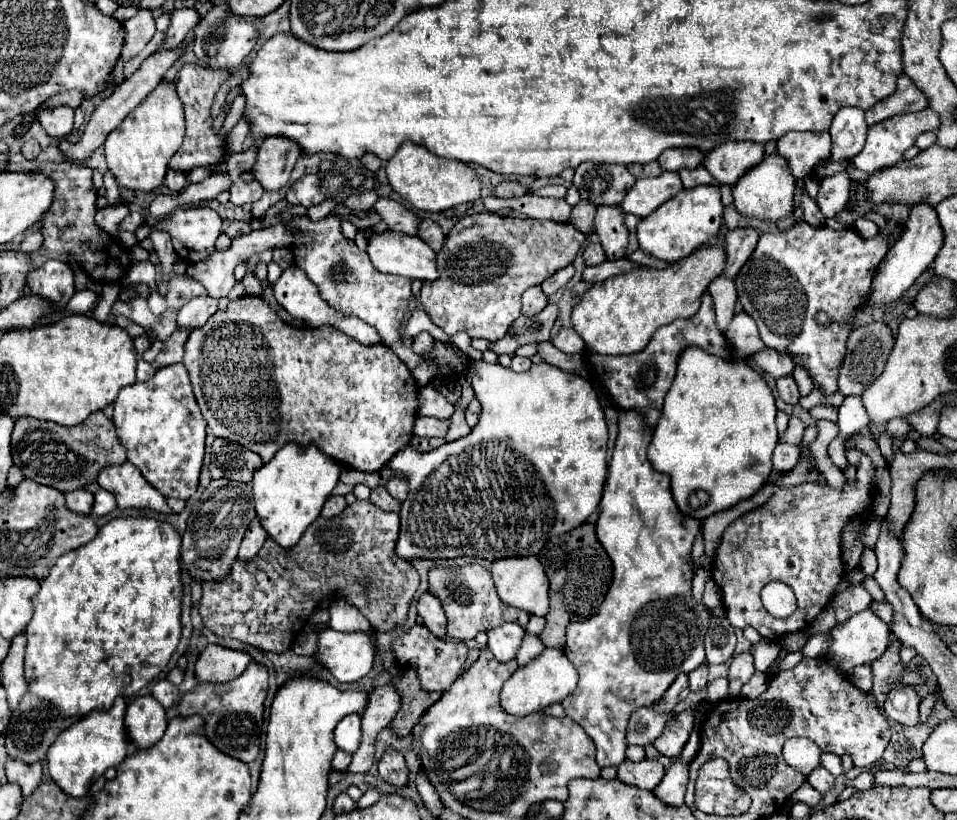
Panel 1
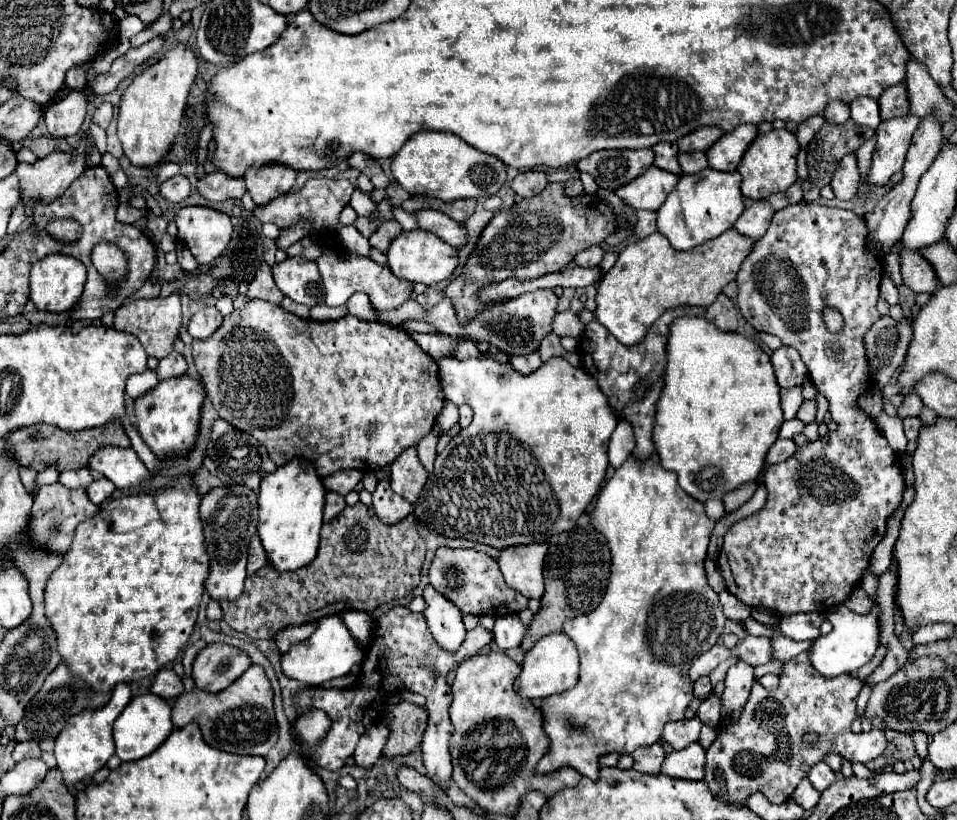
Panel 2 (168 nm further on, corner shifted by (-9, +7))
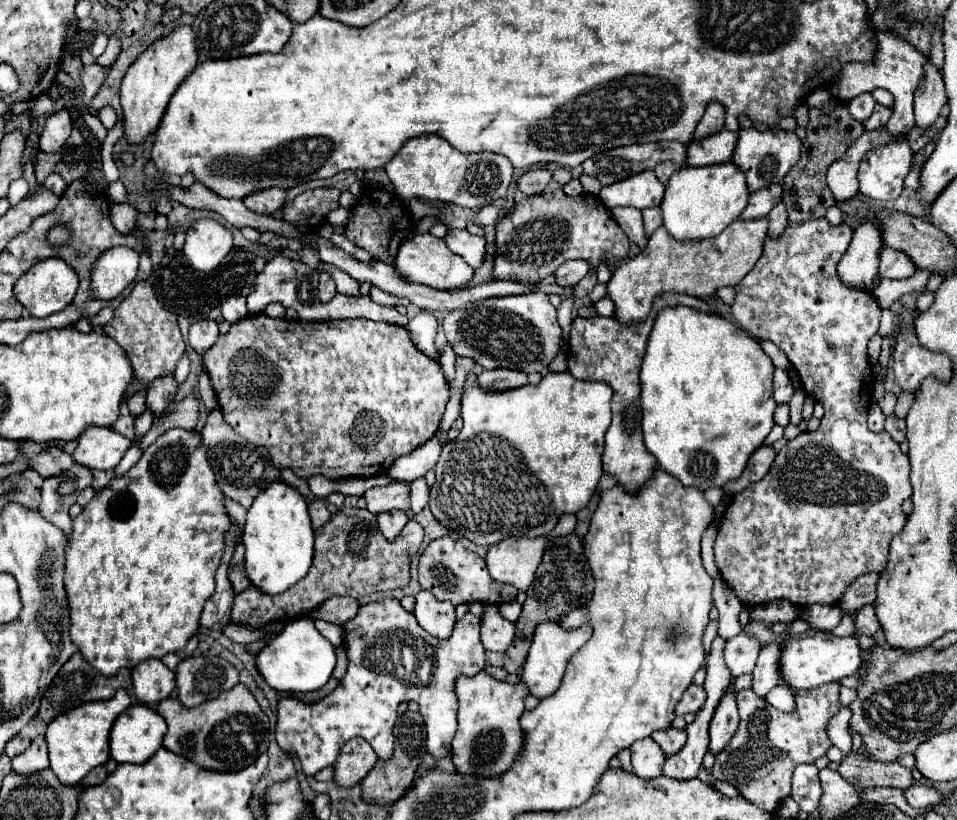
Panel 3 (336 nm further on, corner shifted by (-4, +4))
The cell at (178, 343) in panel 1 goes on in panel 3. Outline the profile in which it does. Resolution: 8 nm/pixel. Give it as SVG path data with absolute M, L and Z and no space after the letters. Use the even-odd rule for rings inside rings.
M174 376L158 378L158 382L154 380L154 384L150 386L148 396L146 396L146 408L148 408L154 416L162 414L162 412L168 408L168 404L172 402L176 390L178 390L178 386L176 386Z

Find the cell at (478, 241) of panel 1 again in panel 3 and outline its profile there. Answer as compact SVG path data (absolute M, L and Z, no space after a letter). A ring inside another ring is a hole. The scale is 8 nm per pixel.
M562 190L528 196L516 202L516 206L496 226L496 260L494 278L512 280L522 284L536 284L556 272L566 260L586 260L590 268L598 268L600 262L614 266L626 258L630 242L620 226L610 216L608 208L598 196L578 194L566 196Z

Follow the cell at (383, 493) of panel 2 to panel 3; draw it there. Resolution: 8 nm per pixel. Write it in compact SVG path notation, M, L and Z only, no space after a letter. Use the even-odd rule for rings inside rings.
M390 510L390 512L382 512L376 516L378 520L378 530L382 532L382 536L386 540L394 540L398 538L398 534L402 532L402 528L408 524L408 516L400 510Z

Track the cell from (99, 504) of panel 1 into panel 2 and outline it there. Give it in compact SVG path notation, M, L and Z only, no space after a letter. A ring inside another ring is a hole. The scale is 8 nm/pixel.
M105 477L93 481L93 483L87 487L87 495L89 495L89 499L91 499L95 505L101 505L105 499L109 499L113 491L115 491L115 485L113 485L109 479L105 479Z

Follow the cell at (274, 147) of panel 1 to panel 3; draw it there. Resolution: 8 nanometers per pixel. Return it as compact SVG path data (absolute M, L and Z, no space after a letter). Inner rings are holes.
M270 188L270 190L262 190L262 192L256 192L256 194L250 194L244 204L248 210L256 212L256 214L274 214L276 210L282 208L284 204L284 198L286 198L286 190L280 190L280 188Z

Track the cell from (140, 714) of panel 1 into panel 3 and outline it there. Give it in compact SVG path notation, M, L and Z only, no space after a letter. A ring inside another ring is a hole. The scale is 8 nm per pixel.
M144 704L120 714L110 732L110 756L118 764L142 764L160 746L166 734L164 718Z

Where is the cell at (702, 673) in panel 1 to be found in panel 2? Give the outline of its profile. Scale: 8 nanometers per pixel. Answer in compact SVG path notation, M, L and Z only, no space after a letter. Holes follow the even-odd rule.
M699 677L699 679L693 683L693 691L695 691L695 695L701 697L701 699L709 697L709 693L711 693L711 681L709 681L709 677Z

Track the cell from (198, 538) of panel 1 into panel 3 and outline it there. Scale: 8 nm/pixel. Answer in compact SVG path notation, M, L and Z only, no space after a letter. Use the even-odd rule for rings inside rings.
M232 522L232 528L230 528L230 534L226 534L226 552L224 552L224 558L222 558L222 564L218 568L218 574L216 574L216 594L206 602L204 606L204 612L200 616L200 624L204 628L210 628L210 630L222 630L228 622L230 622L230 610L232 610L232 600L234 600L234 592L232 592L232 586L228 580L228 562L234 554L234 546L236 546L236 536L238 536L238 528L236 524Z

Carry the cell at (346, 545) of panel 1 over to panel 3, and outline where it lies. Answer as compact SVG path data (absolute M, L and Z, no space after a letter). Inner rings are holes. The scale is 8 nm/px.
M340 508L326 526L314 532L314 538L316 558L302 582L294 584L290 590L278 596L262 594L254 586L240 592L232 606L234 622L244 622L250 628L260 628L268 622L288 622L292 618L308 616L314 608L332 596L352 596L360 600L372 592L404 588L410 580L410 558L420 550L424 530L418 522L410 520L402 534L394 542L388 542L380 534L374 514L360 508Z

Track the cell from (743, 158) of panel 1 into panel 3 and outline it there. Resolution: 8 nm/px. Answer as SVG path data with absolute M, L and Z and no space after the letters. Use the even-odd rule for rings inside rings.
M720 130L718 134L712 134L706 140L692 140L686 152L688 166L708 166L708 164L730 162L732 152L736 148L736 138L738 134Z

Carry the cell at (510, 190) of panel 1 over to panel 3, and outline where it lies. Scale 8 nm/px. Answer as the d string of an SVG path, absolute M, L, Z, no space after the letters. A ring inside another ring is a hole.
M538 168L538 170L530 170L526 174L522 174L518 178L518 190L526 196L532 194L542 194L542 190L546 188L546 184L552 180L552 172L546 168Z

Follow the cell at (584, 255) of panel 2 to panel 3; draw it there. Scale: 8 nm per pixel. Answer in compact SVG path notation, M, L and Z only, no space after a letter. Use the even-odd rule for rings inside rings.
M568 260L556 270L556 284L562 288L574 288L588 272L590 266L584 260Z

